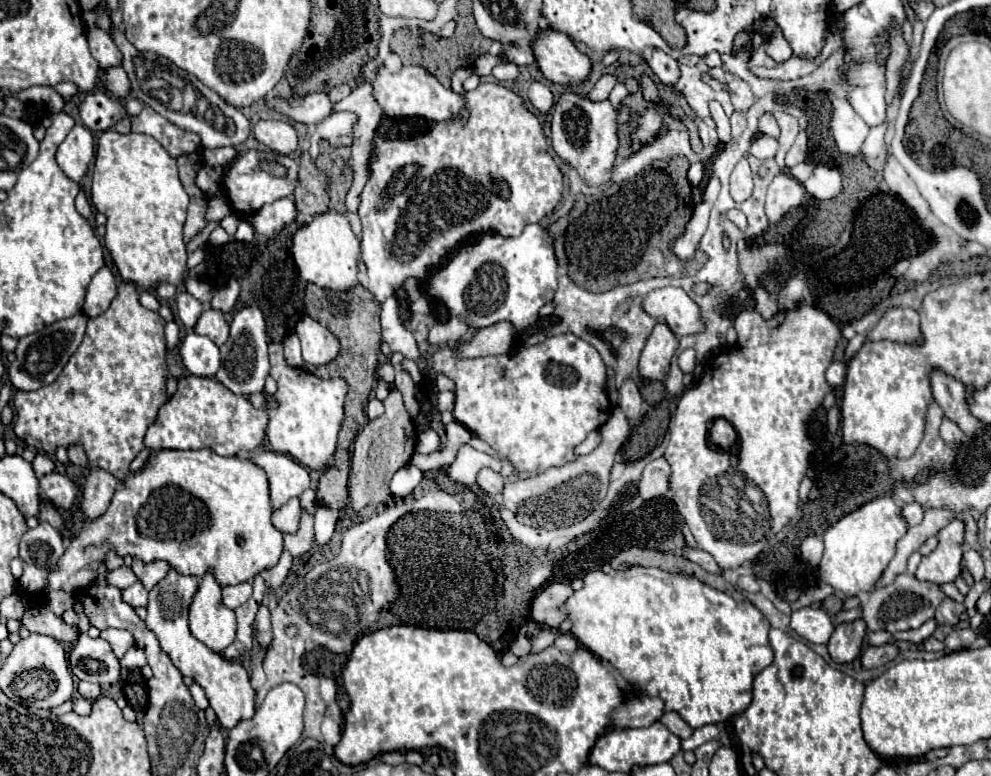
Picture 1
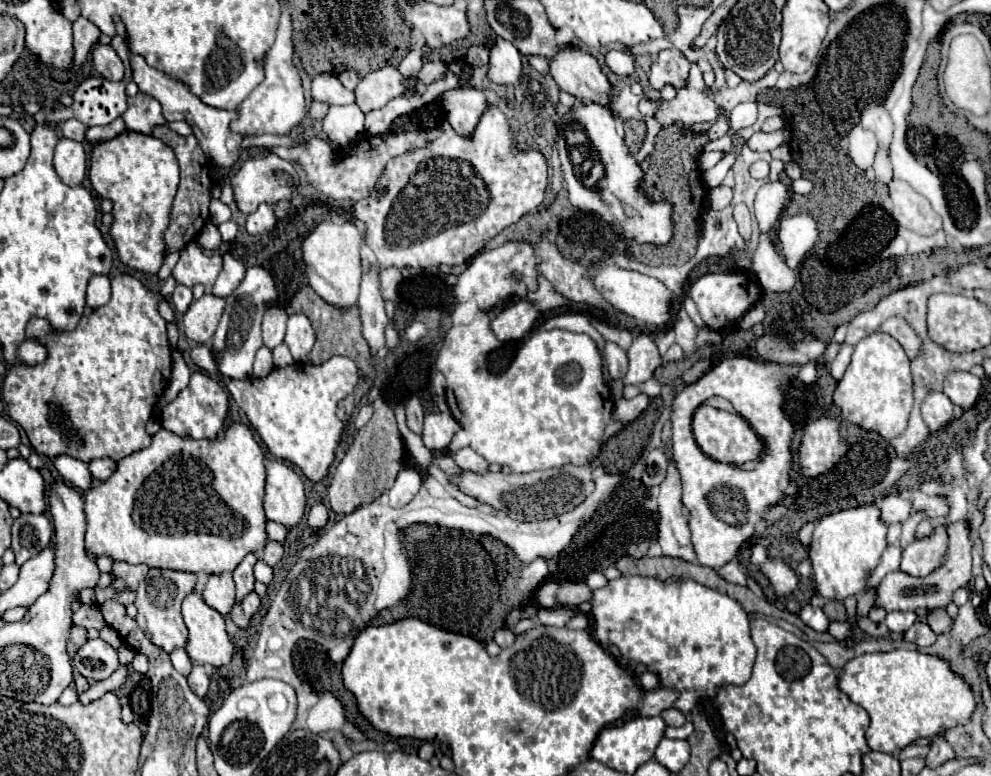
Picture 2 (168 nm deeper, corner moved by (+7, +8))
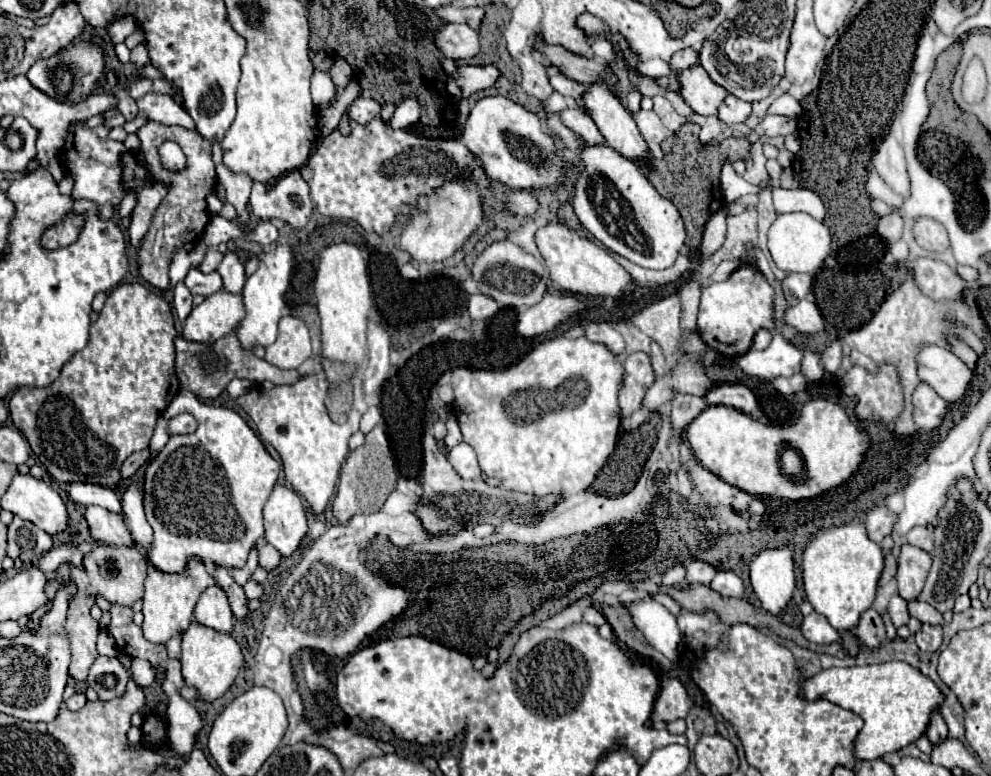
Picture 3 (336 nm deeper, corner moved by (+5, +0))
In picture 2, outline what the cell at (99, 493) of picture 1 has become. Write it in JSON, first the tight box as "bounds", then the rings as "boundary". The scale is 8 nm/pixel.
{"bounds":[90,459,116,481],"boundary":[[[100,459],[100,461],[90,463],[90,471],[92,471],[94,479],[98,479],[98,481],[106,481],[114,473],[114,469],[116,469],[116,461],[112,461],[112,459]]]}

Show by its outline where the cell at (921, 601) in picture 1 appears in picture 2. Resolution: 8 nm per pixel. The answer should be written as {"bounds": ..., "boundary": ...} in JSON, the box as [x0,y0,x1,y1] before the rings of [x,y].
{"bounds":[876,521,972,613],"boundary":[[[956,521],[946,525],[948,533],[948,549],[942,565],[934,569],[926,577],[908,577],[908,573],[892,571],[888,573],[882,583],[878,585],[878,599],[876,605],[882,605],[888,613],[890,611],[916,611],[916,609],[934,609],[934,607],[946,607],[952,601],[952,595],[956,589],[968,585],[972,577],[972,543],[968,537],[968,523]]]}

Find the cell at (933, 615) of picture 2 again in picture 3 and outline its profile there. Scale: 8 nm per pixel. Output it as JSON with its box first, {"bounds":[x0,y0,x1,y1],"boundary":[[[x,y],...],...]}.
{"bounds":[908,601,944,625],"boundary":[[[908,601],[908,611],[912,617],[916,617],[918,621],[922,623],[928,623],[928,625],[944,625],[944,619],[942,615],[928,603],[920,603],[920,601]]]}

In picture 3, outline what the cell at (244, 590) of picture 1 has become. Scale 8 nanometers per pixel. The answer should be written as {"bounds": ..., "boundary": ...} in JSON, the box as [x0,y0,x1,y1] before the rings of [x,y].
{"bounds":[194,585,234,633],"boundary":[[[214,585],[206,589],[194,609],[194,619],[206,627],[212,627],[222,633],[232,631],[234,615],[230,611],[230,603],[226,597],[226,591],[220,585]]]}

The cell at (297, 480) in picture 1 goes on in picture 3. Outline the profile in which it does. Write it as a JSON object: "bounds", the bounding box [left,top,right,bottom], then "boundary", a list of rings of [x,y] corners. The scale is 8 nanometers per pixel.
{"bounds":[264,485,308,557],"boundary":[[[276,485],[264,505],[264,539],[272,543],[282,557],[290,557],[308,531],[306,511],[292,487]]]}

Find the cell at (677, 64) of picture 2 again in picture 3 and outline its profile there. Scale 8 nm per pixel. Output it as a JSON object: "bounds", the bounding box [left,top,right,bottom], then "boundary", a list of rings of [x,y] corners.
{"bounds":[674,65,728,115],"boundary":[[[692,65],[674,73],[678,73],[678,81],[682,81],[682,89],[678,89],[678,95],[698,115],[714,115],[728,95],[726,89],[710,81],[710,75],[702,69],[702,65]]]}

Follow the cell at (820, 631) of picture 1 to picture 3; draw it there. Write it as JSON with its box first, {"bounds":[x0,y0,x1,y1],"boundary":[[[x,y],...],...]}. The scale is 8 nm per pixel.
{"bounds":[802,613,838,645],"boundary":[[[810,613],[804,617],[802,621],[802,633],[808,641],[812,643],[820,643],[820,645],[828,645],[838,641],[838,631],[830,629],[830,623],[826,621],[826,617],[822,617],[820,613]]]}

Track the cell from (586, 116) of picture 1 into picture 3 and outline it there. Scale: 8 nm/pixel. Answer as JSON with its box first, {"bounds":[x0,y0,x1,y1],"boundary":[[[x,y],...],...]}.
{"bounds":[572,143,686,267],"boundary":[[[606,143],[582,147],[572,207],[582,227],[586,227],[606,249],[640,267],[670,267],[686,239],[678,207],[656,191],[636,161],[622,157]]]}

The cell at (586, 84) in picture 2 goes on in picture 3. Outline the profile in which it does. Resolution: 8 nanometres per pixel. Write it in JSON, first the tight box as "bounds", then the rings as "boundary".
{"bounds":[584,85,648,161],"boundary":[[[588,85],[584,95],[584,109],[604,135],[606,143],[632,161],[642,161],[648,155],[646,141],[642,139],[630,111],[624,109],[620,99],[606,89],[606,85]]]}

